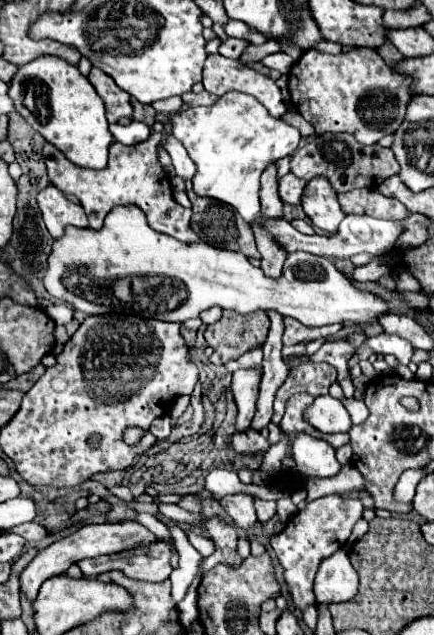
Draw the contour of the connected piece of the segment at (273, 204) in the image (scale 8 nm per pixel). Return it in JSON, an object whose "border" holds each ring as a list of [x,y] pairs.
{"border":[[[269,165],[261,177],[261,219],[281,219],[283,217],[283,201],[277,193],[277,181],[275,181],[275,165]]]}

